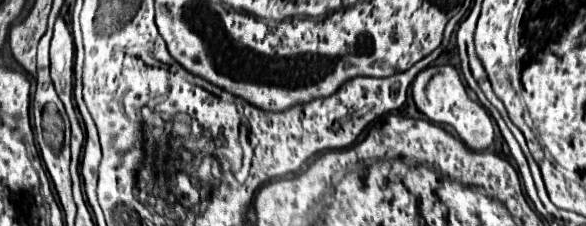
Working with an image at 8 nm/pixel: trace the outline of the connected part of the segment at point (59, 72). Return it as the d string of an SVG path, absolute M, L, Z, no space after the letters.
M62 18L56 20L54 24L54 36L52 36L52 44L50 44L50 72L52 72L52 82L54 88L62 100L62 104L66 106L66 114L72 126L72 164L70 164L70 172L72 172L72 182L74 182L74 200L76 204L86 204L88 196L84 196L84 174L80 172L80 160L84 158L84 144L88 144L88 128L84 128L84 116L80 116L80 108L76 108L76 96L72 96L72 92L82 92L82 58L80 52L76 48L74 36L68 30L66 22Z

